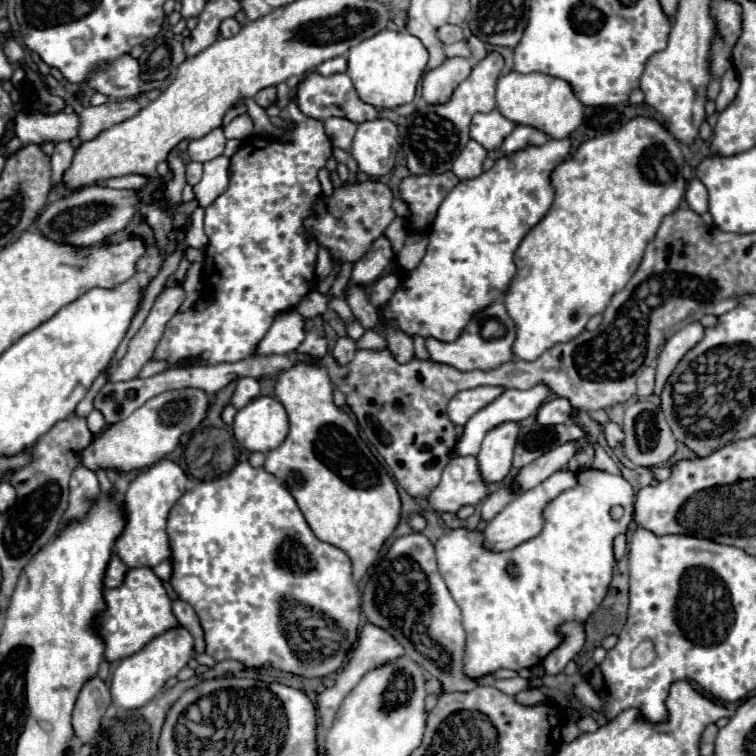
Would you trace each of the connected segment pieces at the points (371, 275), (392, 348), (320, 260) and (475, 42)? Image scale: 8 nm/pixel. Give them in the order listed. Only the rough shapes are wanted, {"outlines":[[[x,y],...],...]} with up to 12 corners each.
{"outlines":[[[383,235],[357,261],[351,283],[369,285],[391,265],[395,253]],[[385,331],[389,353],[401,363],[415,359],[413,339]],[[320,248],[315,266],[319,280],[333,269],[327,249]],[[475,35],[467,41],[475,61],[487,57],[485,43]]]}

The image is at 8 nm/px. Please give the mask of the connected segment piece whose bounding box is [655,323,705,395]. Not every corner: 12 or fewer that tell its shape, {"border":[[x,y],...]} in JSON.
{"border":[[701,323],[685,325],[659,355],[655,395],[675,365],[703,339]]}

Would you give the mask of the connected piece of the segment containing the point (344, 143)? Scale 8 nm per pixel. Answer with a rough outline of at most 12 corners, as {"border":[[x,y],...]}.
{"border":[[331,117],[325,135],[333,147],[351,149],[357,123]]}

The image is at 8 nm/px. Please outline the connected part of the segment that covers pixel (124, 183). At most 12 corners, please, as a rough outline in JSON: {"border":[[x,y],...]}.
{"border":[[132,174],[109,179],[97,185],[116,189],[138,189],[149,178]]}

